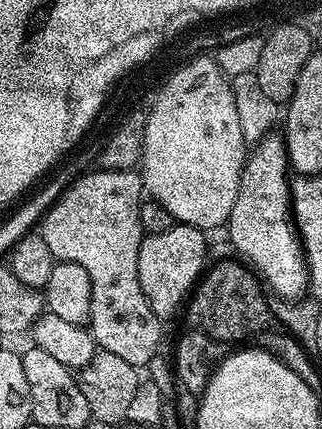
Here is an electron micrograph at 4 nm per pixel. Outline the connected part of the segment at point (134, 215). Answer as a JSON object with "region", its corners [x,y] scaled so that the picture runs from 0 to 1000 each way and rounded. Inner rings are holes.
{"region":[[[413,394],[298,396],[267,408],[242,406],[217,424],[193,445],[186,464],[140,494],[121,522],[121,543],[134,562],[146,562],[146,580],[158,580],[168,606],[258,618],[258,627],[270,627],[270,646],[283,646],[283,730],[270,769],[289,783],[289,797],[311,816],[357,823],[357,832],[382,832],[382,841],[401,851],[450,860],[475,837],[491,834],[488,807],[500,800],[506,746],[469,720],[444,683],[444,664],[432,664],[432,571],[444,555],[432,515],[444,471],[441,410],[425,410],[429,401]]]}

